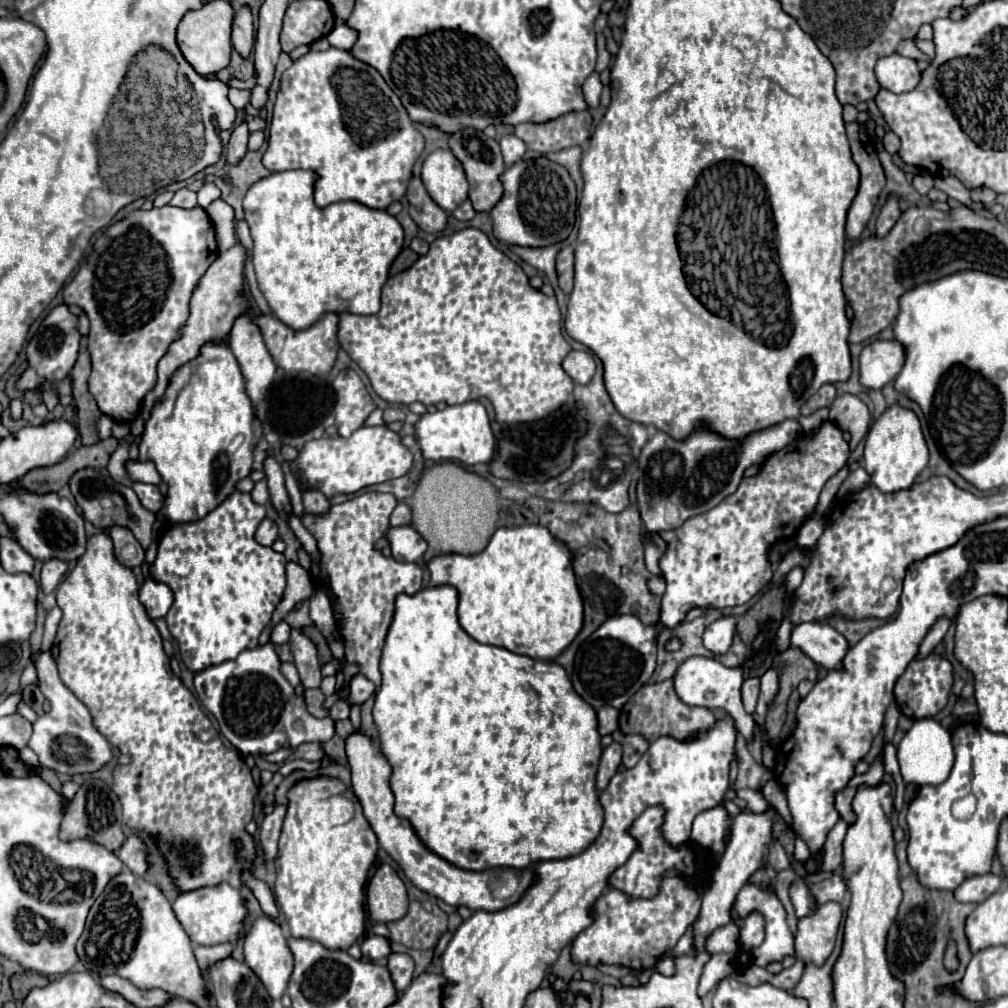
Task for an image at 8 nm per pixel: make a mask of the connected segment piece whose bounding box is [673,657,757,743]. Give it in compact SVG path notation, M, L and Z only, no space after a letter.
M689 657L677 667L677 671L673 675L673 685L675 685L677 697L687 705L699 705L699 707L707 707L707 709L721 707L723 711L731 713L735 717L737 729L745 737L745 741L747 743L753 741L753 733L755 733L757 723L743 709L743 703L741 703L741 685L743 685L743 671L741 669L729 669L709 657Z

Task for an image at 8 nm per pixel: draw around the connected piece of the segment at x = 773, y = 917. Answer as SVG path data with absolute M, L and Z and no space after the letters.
M747 883L743 887L743 891L739 893L735 913L741 919L745 919L753 911L759 911L763 915L763 919L765 919L765 939L763 939L763 943L759 947L753 947L749 951L751 957L753 957L753 961L759 967L767 967L771 961L783 961L783 957L793 955L793 933L791 933L791 929L787 925L787 913L785 913L783 903L779 901L779 897L771 889L767 889L767 887L761 887L761 885L755 885L755 883Z

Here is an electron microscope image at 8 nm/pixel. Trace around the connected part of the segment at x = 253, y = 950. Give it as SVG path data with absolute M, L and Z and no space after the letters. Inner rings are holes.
M263 915L259 919L255 919L255 923L251 925L249 933L245 935L243 941L243 953L245 953L245 963L247 967L253 969L253 973L261 979L261 983L265 985L265 989L269 991L269 995L273 999L281 999L281 995L287 989L291 971L293 971L293 955L287 947L287 939L283 935L283 929L279 923L275 923L271 917Z

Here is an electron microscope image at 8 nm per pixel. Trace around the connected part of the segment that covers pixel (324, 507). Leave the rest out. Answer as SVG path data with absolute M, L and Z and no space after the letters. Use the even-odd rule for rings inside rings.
M303 491L303 509L309 513L309 515L325 515L329 513L329 507L331 503L319 493L319 491Z

